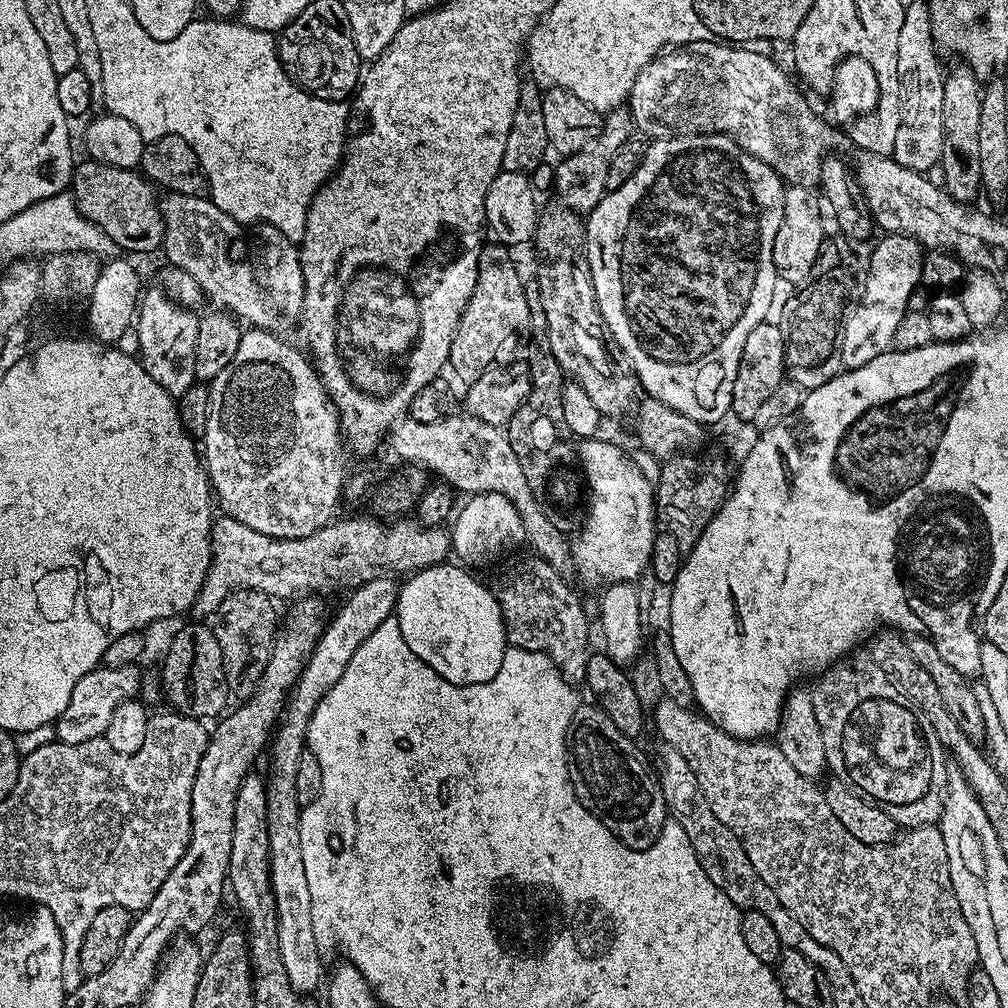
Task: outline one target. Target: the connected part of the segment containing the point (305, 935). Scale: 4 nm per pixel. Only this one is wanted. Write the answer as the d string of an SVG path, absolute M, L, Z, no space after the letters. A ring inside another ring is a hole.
M385 574L374 578L370 582L360 585L358 588L351 589L348 601L341 606L340 609L335 612L334 615L325 623L324 632L320 636L320 641L314 646L314 650L310 654L308 664L302 670L302 674L296 679L296 685L292 688L292 691L286 701L286 715L279 721L276 735L270 742L270 753L272 752L272 761L268 764L268 772L266 771L266 783L268 786L268 829L270 830L270 882L272 883L272 893L274 894L274 900L276 902L276 913L278 914L278 950L280 951L280 957L282 958L282 966L286 966L286 978L290 978L290 986L295 992L301 994L312 994L312 991L316 987L321 987L322 976L320 980L320 955L322 955L322 949L319 942L314 938L314 921L310 919L310 885L306 883L306 866L302 862L302 830L300 829L300 814L302 811L302 805L298 802L298 794L294 794L294 777L298 774L298 762L302 758L302 754L306 751L306 741L308 738L308 727L310 726L310 718L314 714L314 710L318 706L318 702L322 702L322 698L327 692L334 686L334 682L338 682L338 678L342 678L342 674L346 674L346 666L350 662L350 658L354 658L354 650L358 650L358 646L362 646L362 642L366 642L366 638L370 638L370 634L374 634L374 630L378 630L378 626L382 626L382 622L392 620L396 610L396 597L398 595L398 584L395 583L391 575Z

